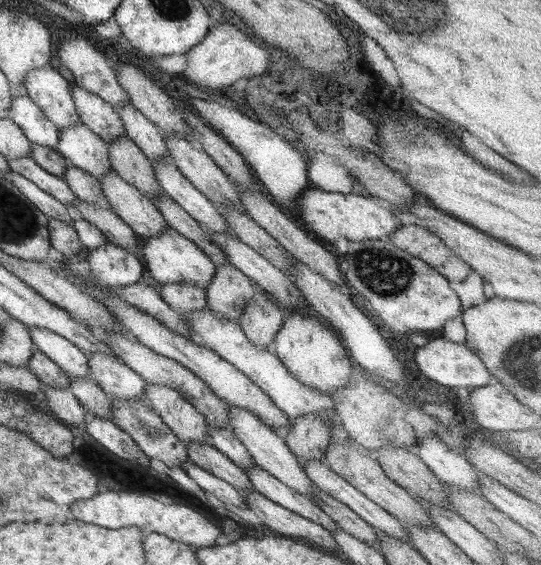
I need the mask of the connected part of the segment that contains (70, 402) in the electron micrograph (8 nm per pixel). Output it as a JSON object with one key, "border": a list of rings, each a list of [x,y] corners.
{"border":[[[43,384],[42,391],[46,396],[46,405],[50,407],[50,411],[54,417],[58,417],[62,423],[68,425],[77,425],[82,427],[84,421],[86,423],[86,408],[82,406],[72,393],[65,389],[55,389],[48,384]]]}

